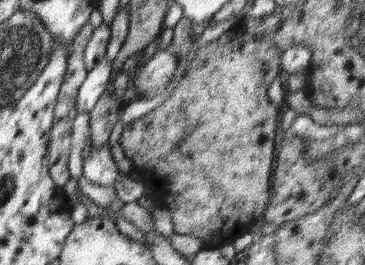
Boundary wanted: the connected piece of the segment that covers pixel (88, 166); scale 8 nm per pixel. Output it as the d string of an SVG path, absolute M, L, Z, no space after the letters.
M105 143L101 147L93 147L90 153L83 163L82 174L84 179L94 184L114 187L120 169L111 157L109 145Z

